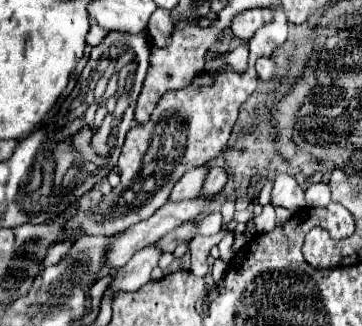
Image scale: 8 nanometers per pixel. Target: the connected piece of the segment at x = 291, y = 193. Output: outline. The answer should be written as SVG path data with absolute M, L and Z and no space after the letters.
M279 174L273 180L273 190L271 190L271 204L273 206L283 206L291 210L293 214L305 208L305 198L303 198L303 188L295 180L295 176L289 174Z

